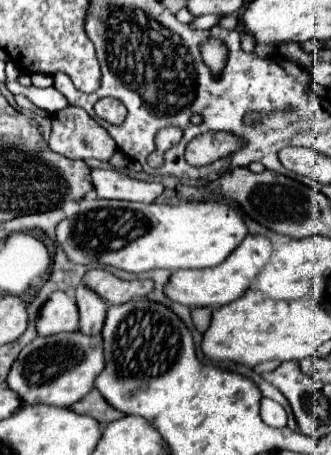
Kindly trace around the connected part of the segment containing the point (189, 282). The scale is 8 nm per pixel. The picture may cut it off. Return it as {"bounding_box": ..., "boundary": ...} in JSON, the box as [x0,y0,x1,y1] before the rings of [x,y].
{"bounding_box":[164,234,272,308],"boundary":[[[248,234],[240,246],[216,268],[202,268],[202,270],[176,270],[172,272],[170,280],[164,286],[166,298],[172,302],[190,306],[190,308],[220,308],[238,296],[244,294],[250,280],[260,272],[260,268],[268,262],[268,256],[272,254],[272,242],[258,234]]]}

